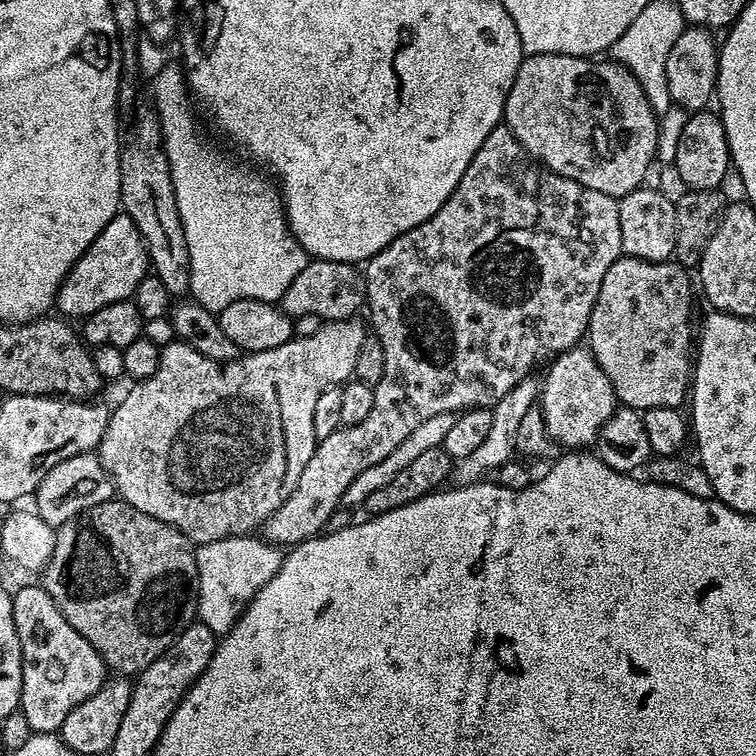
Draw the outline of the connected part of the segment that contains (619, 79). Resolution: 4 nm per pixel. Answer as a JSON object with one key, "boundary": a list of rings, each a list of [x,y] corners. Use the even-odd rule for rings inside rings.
{"boundary":[[[566,54],[525,55],[518,66],[518,74],[514,78],[514,86],[510,86],[510,94],[504,103],[503,123],[514,134],[516,141],[533,160],[539,162],[549,172],[556,172],[562,178],[570,178],[582,186],[590,186],[590,190],[598,190],[607,196],[624,197],[645,183],[644,175],[652,164],[652,155],[656,152],[656,121],[658,116],[652,111],[650,102],[643,92],[642,85],[636,81],[634,74],[628,72],[623,65],[608,58],[589,58],[587,56],[567,56]]]}

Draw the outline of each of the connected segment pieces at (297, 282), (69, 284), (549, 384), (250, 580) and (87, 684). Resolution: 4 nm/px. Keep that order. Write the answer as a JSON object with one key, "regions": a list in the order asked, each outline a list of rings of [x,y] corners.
{"regions":[[[[309,259],[308,265],[286,286],[279,298],[278,306],[285,314],[293,318],[302,314],[318,314],[321,322],[329,320],[351,320],[359,308],[366,304],[366,285],[361,269],[356,264],[347,264],[337,260]]],[[[118,214],[94,238],[94,242],[78,258],[78,262],[68,271],[60,288],[56,291],[54,308],[61,317],[86,318],[94,314],[94,310],[102,310],[102,306],[110,306],[110,302],[131,300],[138,282],[149,275],[150,265],[147,247],[144,245],[138,226],[125,214]]],[[[573,346],[559,353],[552,362],[538,392],[538,407],[544,416],[545,429],[561,449],[587,449],[595,445],[606,418],[616,411],[616,392],[587,347]]],[[[255,535],[231,536],[211,540],[196,548],[198,566],[198,598],[196,610],[199,623],[210,626],[217,634],[226,634],[236,625],[237,618],[248,608],[249,602],[278,574],[285,553],[275,544],[270,544]]],[[[44,587],[15,589],[12,597],[12,609],[14,610],[14,626],[18,630],[18,642],[22,650],[22,698],[19,711],[26,714],[26,722],[30,722],[33,733],[50,732],[59,733],[62,722],[66,722],[66,714],[78,706],[78,702],[86,702],[90,694],[94,694],[104,685],[106,679],[106,665],[103,658],[66,622],[62,610],[50,598],[50,594]]]]}

